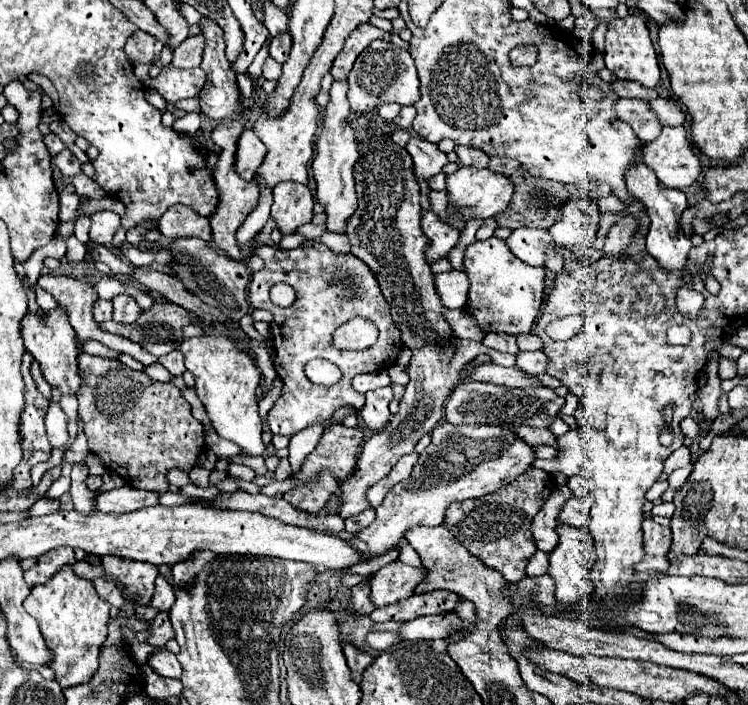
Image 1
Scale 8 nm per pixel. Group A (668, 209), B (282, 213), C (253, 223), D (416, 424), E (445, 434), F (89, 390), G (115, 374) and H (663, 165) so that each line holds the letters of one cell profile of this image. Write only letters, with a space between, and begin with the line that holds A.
A
B
C
D
E
F G
H

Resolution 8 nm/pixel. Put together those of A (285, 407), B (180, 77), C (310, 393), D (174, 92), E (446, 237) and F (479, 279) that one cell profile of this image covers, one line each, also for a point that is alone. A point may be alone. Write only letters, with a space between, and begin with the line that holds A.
A C
B D
E
F

